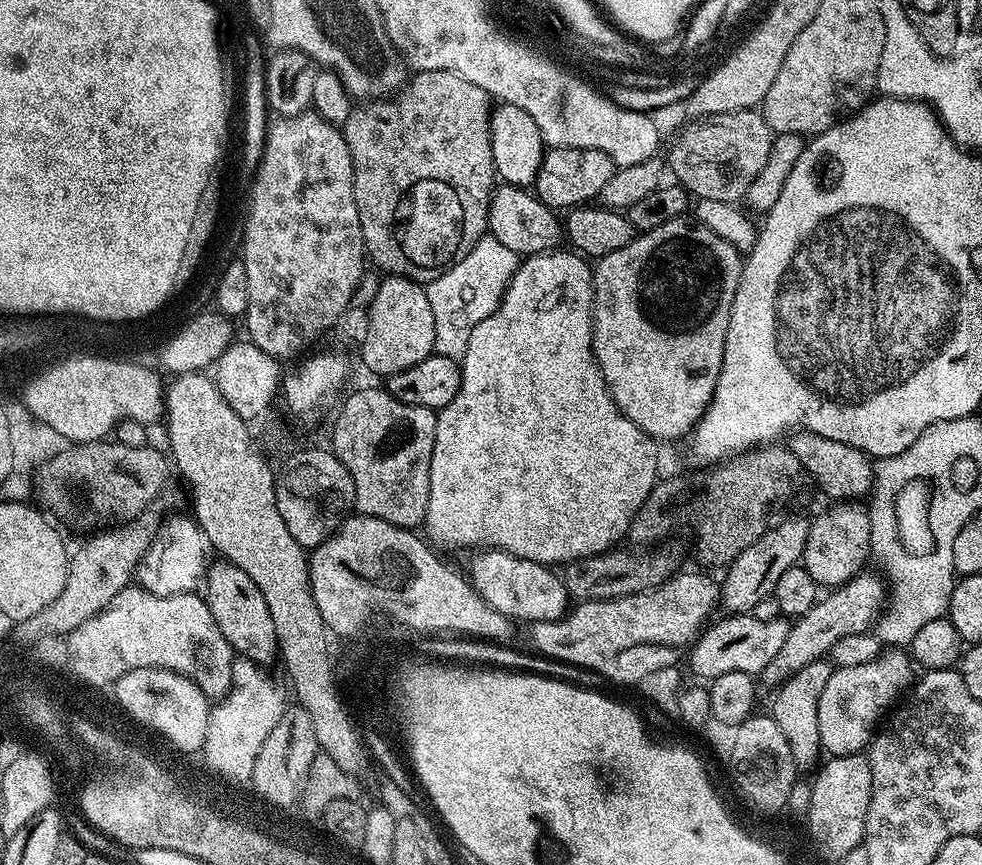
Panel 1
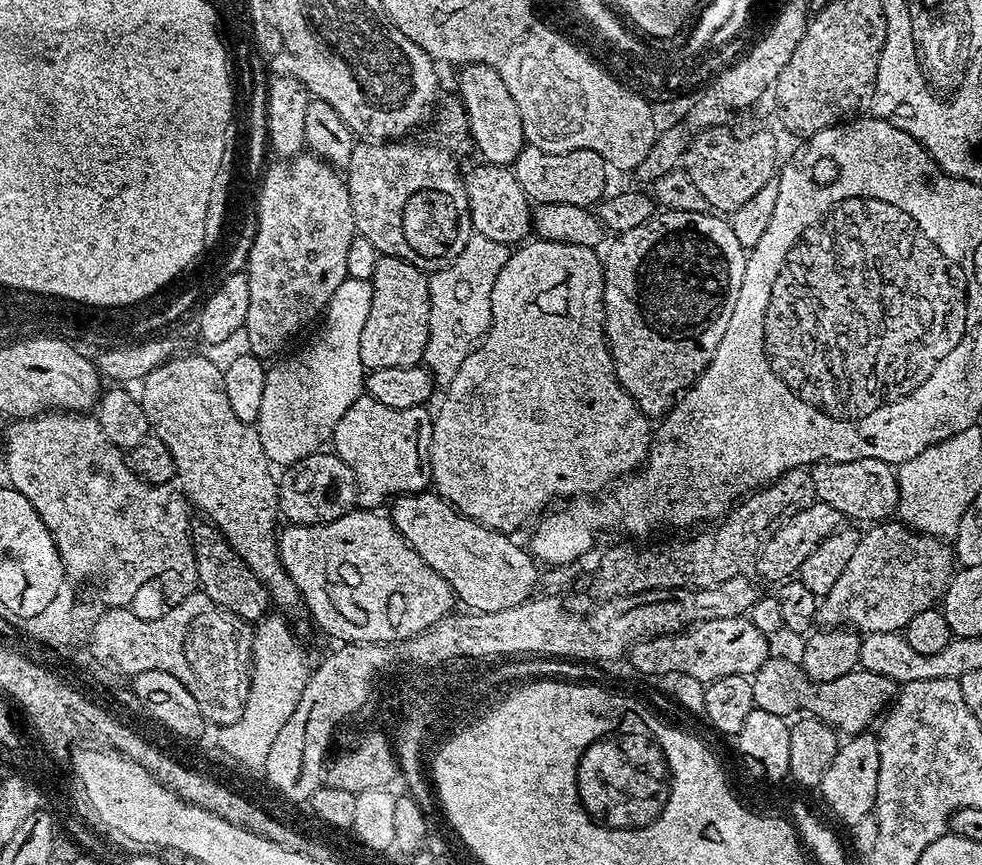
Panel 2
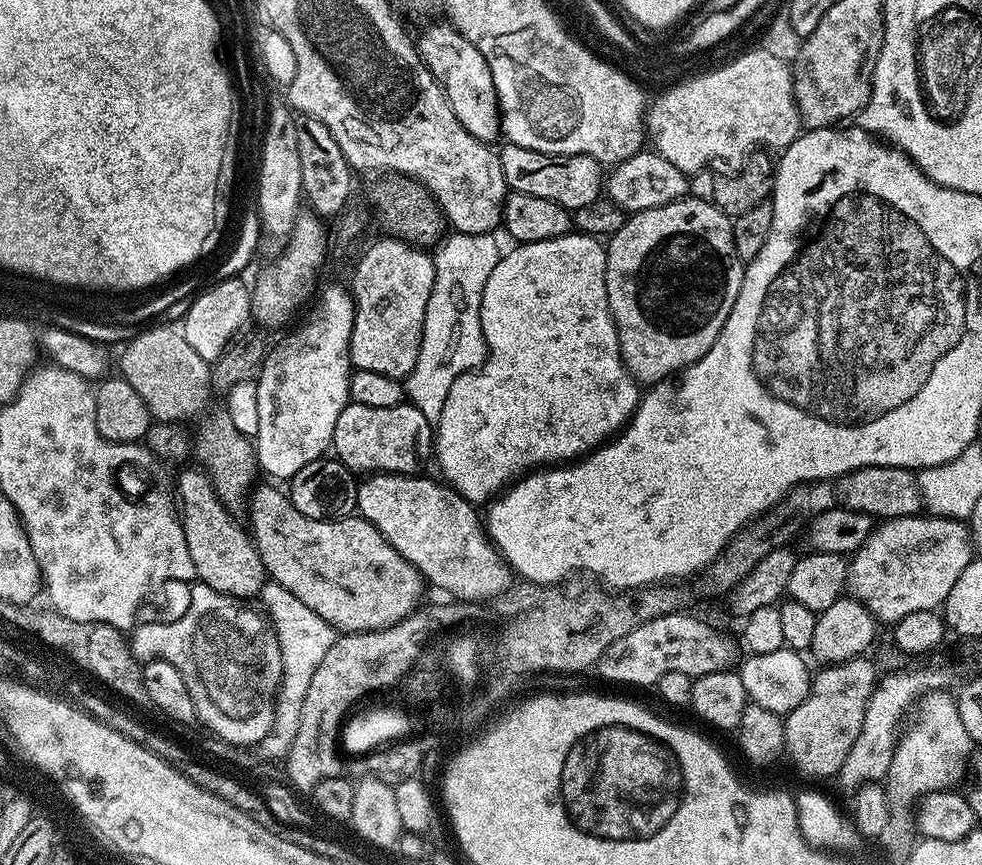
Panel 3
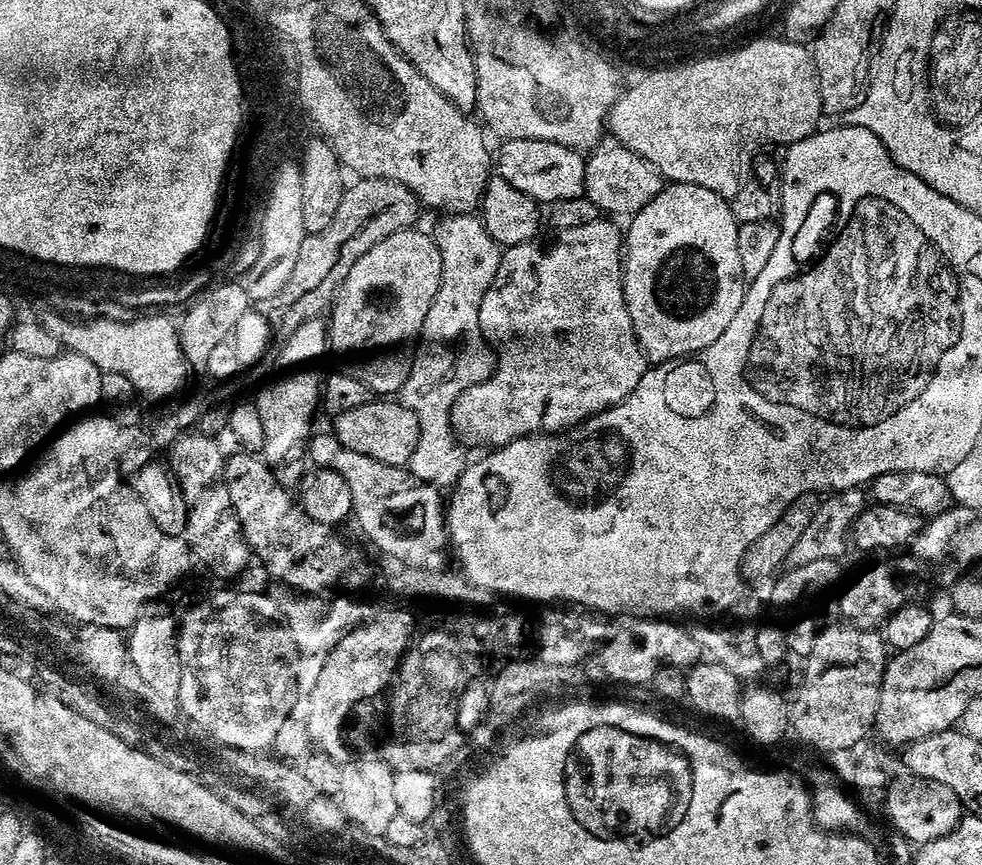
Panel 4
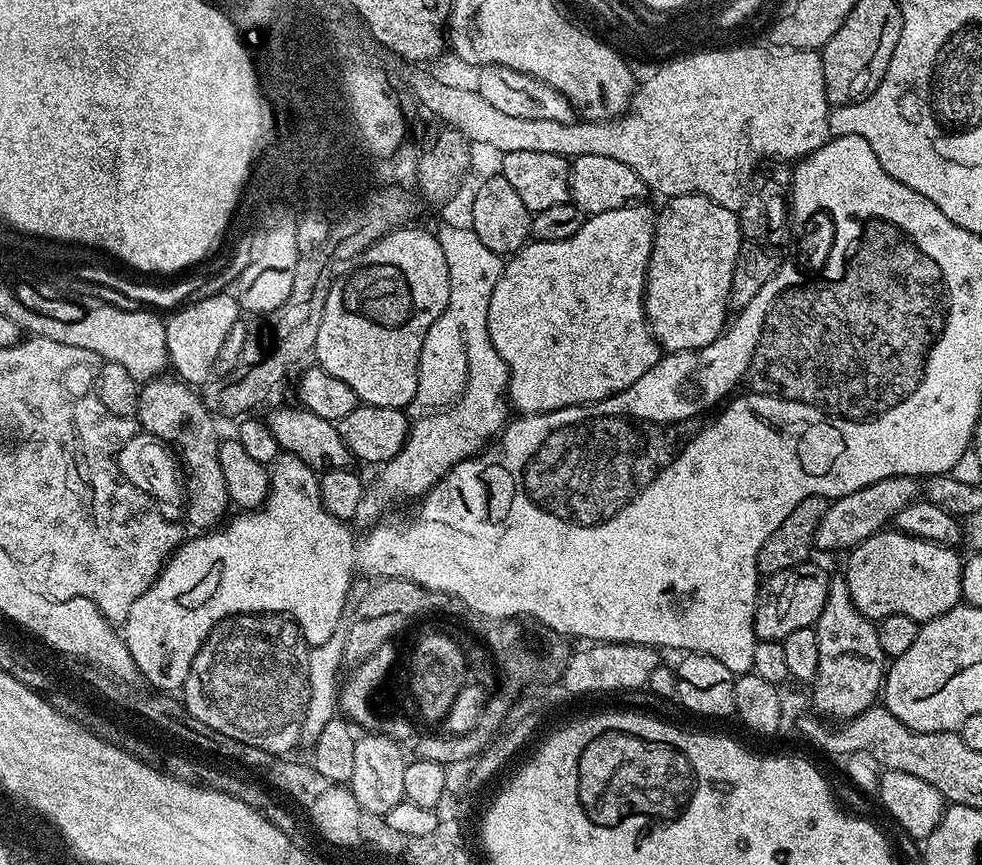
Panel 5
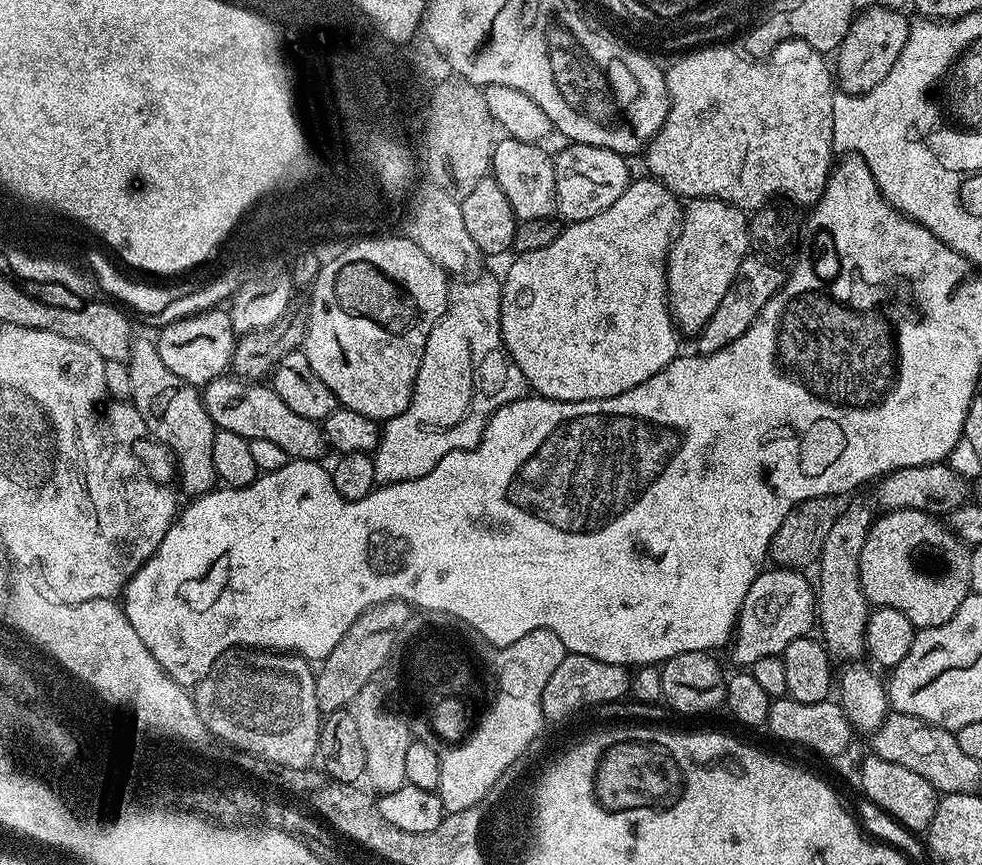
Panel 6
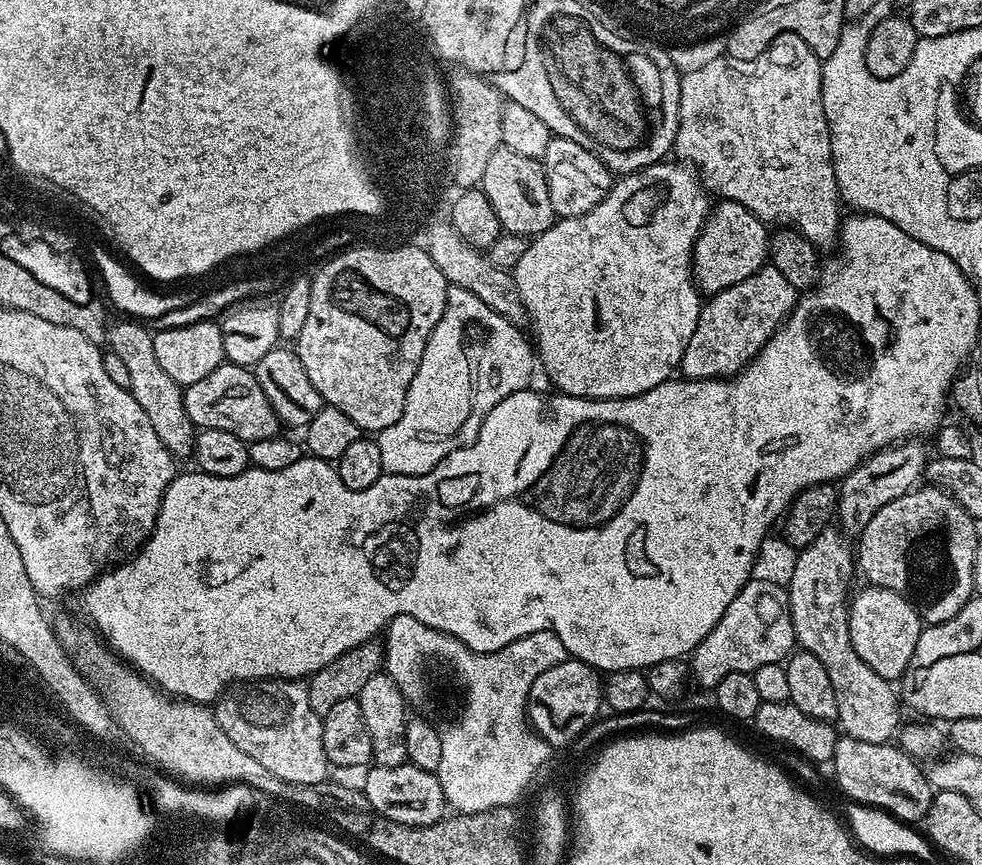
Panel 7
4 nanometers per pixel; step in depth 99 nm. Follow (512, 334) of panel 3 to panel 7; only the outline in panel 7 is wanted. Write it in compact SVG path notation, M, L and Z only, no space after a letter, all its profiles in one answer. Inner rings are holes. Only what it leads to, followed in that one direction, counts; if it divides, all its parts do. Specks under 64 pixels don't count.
M661 162L651 164L637 172L621 175L613 183L612 189L590 210L581 216L566 216L557 219L544 232L529 243L526 254L518 258L514 275L516 285L522 294L522 302L528 311L530 328L536 331L534 336L534 352L538 364L544 367L546 375L552 379L557 393L565 396L581 396L587 400L621 400L638 394L646 394L646 390L654 390L663 380L669 379L679 369L680 359L690 342L690 334L694 334L694 326L698 326L698 318L702 307L702 293L696 287L692 275L692 251L696 239L700 236L702 226L708 220L710 211L709 193L700 183L697 173L683 163L668 164Z

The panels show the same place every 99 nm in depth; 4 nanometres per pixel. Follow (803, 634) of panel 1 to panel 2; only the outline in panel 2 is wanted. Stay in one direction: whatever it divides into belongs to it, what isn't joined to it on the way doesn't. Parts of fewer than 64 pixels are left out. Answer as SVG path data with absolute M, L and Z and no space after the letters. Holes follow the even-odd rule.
M880 522L871 525L868 532L864 532L859 540L859 544L854 555L850 558L849 565L842 570L842 575L838 578L837 582L834 582L834 586L830 588L824 597L821 597L816 609L816 621L815 623L824 630L855 630L864 634L870 633L886 633L897 632L907 627L908 622L914 615L921 613L922 610L933 607L942 597L948 584L952 580L952 577L956 572L955 553L953 549L945 541L942 541L939 537L928 536L924 533L919 533L913 529L906 527L899 522Z

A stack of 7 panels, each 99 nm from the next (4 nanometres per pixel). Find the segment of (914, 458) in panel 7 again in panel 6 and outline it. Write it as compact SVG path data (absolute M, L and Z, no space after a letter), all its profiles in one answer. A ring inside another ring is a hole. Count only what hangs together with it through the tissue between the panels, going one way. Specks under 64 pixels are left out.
M852 500L840 509L840 516L834 522L826 543L822 546L822 554L818 561L820 568L820 584L818 580L818 628L824 631L823 643L833 657L845 656L845 661L856 662L865 655L864 631L870 605L862 590L860 563L862 562L862 546L866 542L866 534L872 529L874 519L873 505L864 500Z

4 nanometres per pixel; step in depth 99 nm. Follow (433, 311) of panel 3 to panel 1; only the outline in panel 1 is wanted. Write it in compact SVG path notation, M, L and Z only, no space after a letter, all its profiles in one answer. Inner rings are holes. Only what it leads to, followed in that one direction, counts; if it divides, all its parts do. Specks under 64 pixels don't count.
M486 234L450 270L438 278L427 281L430 310L434 310L434 352L437 356L463 357L470 342L470 334L482 318L486 318L500 305L504 291L516 273L518 257L514 250L502 246L498 238Z

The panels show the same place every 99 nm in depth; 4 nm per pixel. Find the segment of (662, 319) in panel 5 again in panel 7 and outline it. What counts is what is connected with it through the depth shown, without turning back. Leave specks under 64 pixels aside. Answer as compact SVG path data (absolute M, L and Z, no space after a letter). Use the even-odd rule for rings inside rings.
M721 199L720 205L713 207L708 213L708 220L702 226L700 236L696 239L696 245L692 251L692 275L696 281L696 287L701 293L711 294L721 292L754 274L759 268L769 263L769 239L770 232L764 221L759 220L746 206L742 206L733 200Z

